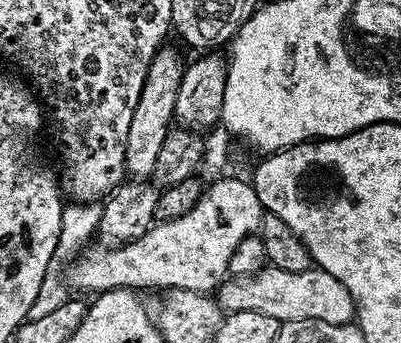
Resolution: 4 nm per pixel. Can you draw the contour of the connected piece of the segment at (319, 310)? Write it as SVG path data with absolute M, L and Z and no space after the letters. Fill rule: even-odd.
M266 265L256 275L238 275L222 282L215 292L215 298L226 312L254 311L267 313L278 321L303 321L318 319L331 321L331 325L351 323L355 319L355 308L347 285L331 273L320 269L310 269L303 273L287 273L287 269L275 269Z

